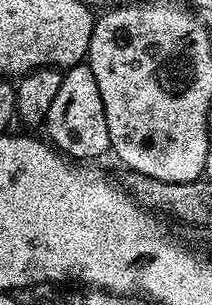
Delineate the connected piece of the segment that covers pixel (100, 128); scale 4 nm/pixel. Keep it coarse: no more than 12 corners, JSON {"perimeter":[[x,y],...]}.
{"perimeter":[[88,65],[62,74],[43,127],[74,161],[110,154]]}

